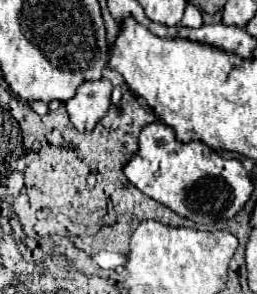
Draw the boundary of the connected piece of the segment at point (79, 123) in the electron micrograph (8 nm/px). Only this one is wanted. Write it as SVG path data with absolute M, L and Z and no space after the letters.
M103 77L97 81L83 81L79 85L77 95L65 103L69 119L77 131L91 131L99 119L105 117L111 105L111 89L111 81Z

